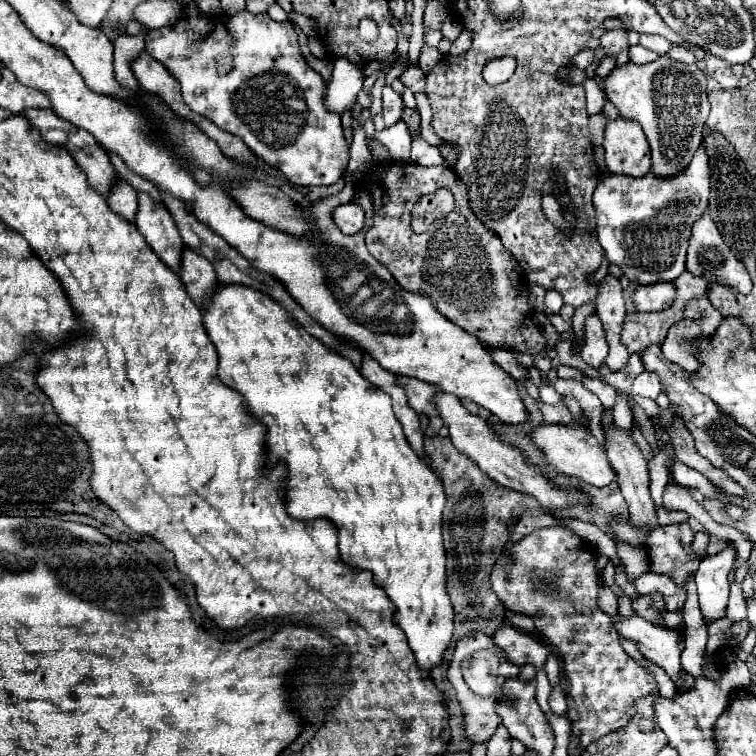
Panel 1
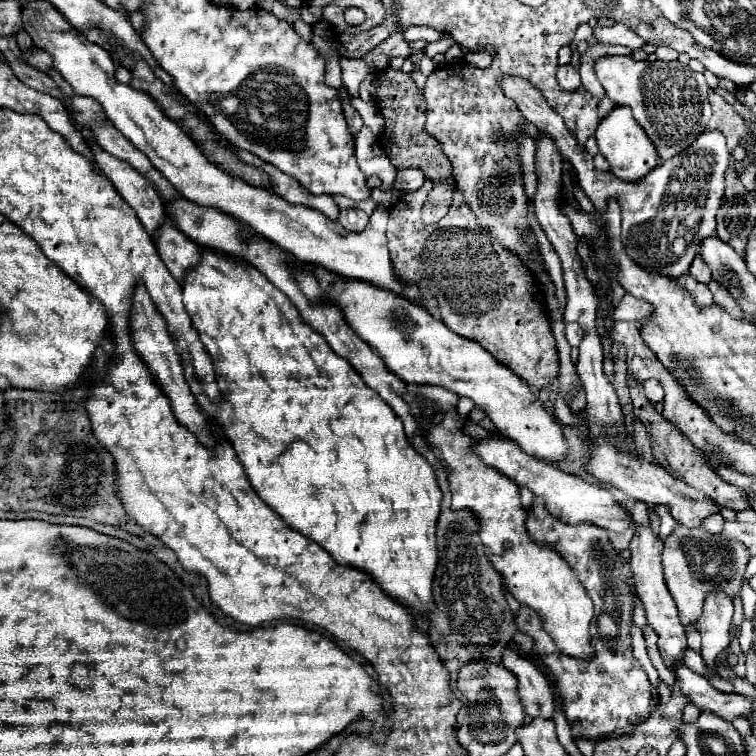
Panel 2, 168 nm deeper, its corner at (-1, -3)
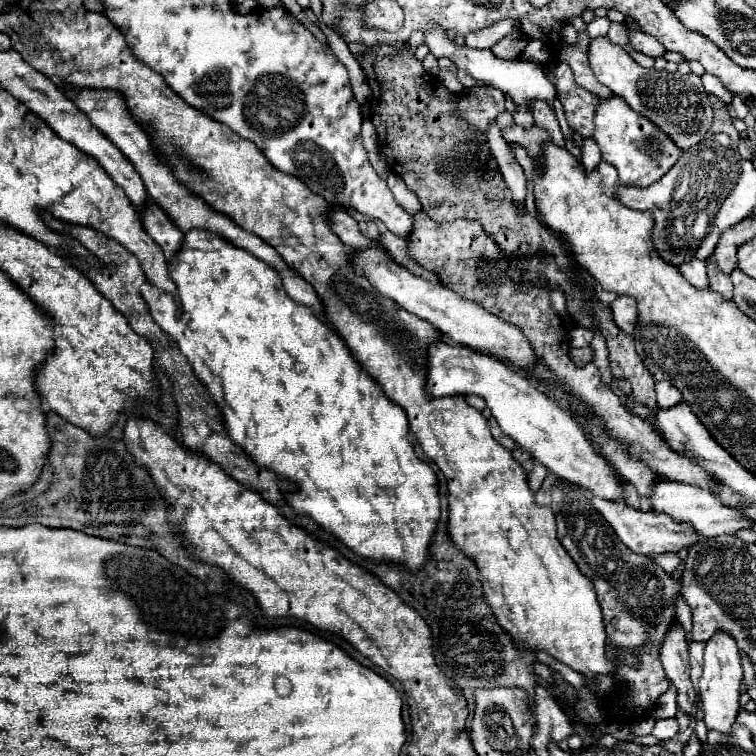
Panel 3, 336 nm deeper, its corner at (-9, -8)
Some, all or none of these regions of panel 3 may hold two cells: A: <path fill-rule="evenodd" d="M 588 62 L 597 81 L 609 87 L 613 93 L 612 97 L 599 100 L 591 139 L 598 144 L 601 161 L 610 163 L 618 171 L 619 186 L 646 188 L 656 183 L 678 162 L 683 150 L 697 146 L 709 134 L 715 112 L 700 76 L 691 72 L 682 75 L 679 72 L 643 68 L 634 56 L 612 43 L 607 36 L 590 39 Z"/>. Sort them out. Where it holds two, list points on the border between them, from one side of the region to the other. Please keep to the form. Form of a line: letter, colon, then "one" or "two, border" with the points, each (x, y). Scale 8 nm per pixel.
A: two, border (613, 95), (618, 95), (630, 107), (654, 122), (682, 150)

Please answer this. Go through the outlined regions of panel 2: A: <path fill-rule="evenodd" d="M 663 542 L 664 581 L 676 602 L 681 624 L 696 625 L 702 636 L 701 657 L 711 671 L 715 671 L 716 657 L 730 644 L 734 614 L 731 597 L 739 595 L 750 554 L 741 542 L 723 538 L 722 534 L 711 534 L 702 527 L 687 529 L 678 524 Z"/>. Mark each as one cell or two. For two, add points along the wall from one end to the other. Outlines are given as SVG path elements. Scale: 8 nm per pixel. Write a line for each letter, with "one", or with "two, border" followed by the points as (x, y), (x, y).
A: two, border (731, 596), (722, 590), (710, 591), (702, 602), (702, 610), (696, 624)

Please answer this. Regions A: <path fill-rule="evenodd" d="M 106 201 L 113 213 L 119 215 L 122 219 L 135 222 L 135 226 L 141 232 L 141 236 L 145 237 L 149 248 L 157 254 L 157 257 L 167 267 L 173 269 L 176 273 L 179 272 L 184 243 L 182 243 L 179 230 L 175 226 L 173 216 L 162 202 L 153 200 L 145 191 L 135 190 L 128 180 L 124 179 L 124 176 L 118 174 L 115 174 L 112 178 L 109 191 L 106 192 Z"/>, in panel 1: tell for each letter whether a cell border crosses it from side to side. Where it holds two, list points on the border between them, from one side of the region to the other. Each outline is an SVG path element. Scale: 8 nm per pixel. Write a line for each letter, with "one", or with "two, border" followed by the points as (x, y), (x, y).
A: two, border (136, 190), (137, 210), (134, 221)

